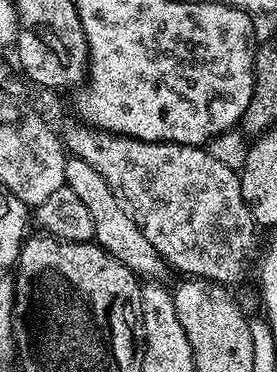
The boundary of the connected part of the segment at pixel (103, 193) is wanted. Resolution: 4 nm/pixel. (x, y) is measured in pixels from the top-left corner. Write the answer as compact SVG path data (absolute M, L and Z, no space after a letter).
M75 155L69 156L64 162L64 183L67 189L74 191L74 195L78 195L78 199L82 199L82 203L86 203L96 228L95 244L114 255L137 278L160 279L165 276L166 262L163 255L153 247L150 239L146 239L146 235L142 235L138 223L134 223L128 210L112 194L112 188L104 182L102 175L98 175L98 171L94 171L94 167L90 167L90 163Z

